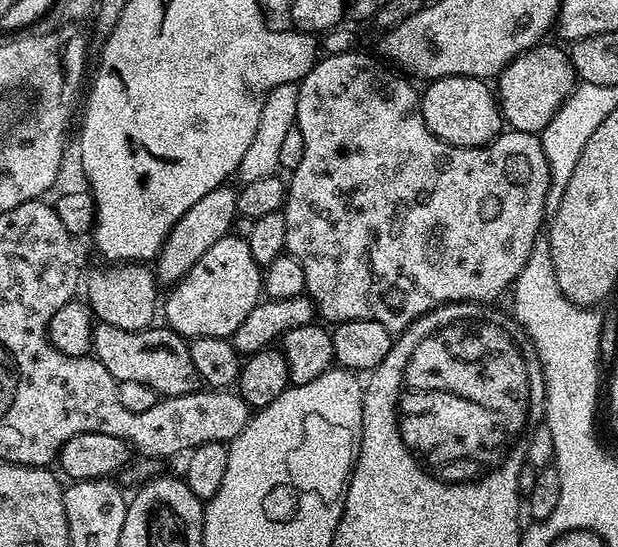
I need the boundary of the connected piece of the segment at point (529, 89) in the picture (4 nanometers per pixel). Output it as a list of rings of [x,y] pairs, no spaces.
[[[545,44],[532,45],[520,53],[496,78],[497,104],[501,107],[504,124],[514,133],[540,135],[578,84],[577,72],[573,69],[568,52],[560,44]]]

